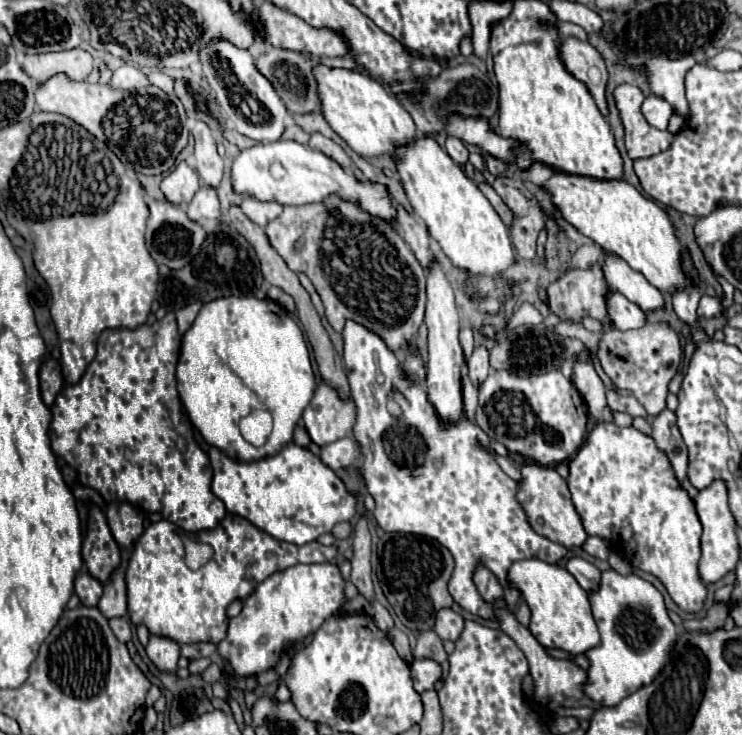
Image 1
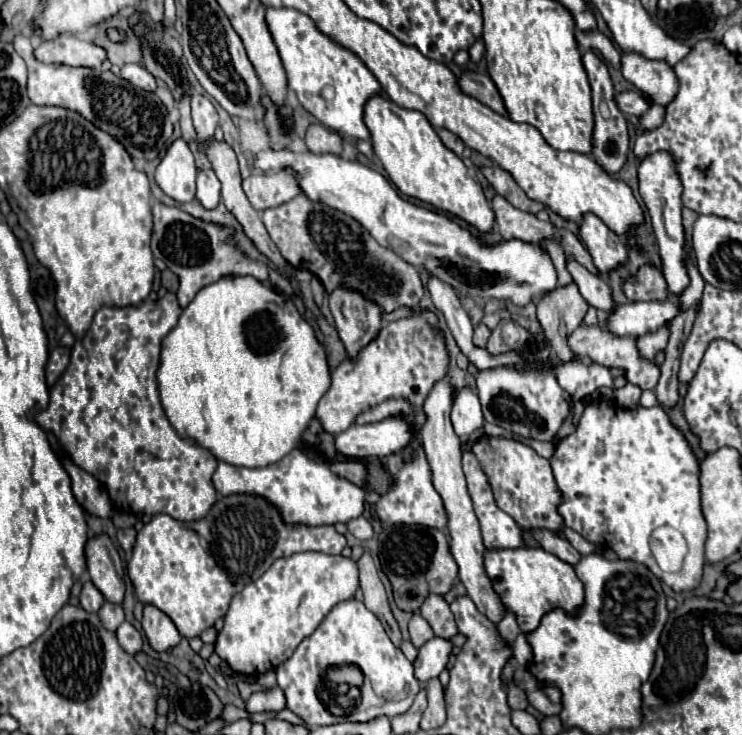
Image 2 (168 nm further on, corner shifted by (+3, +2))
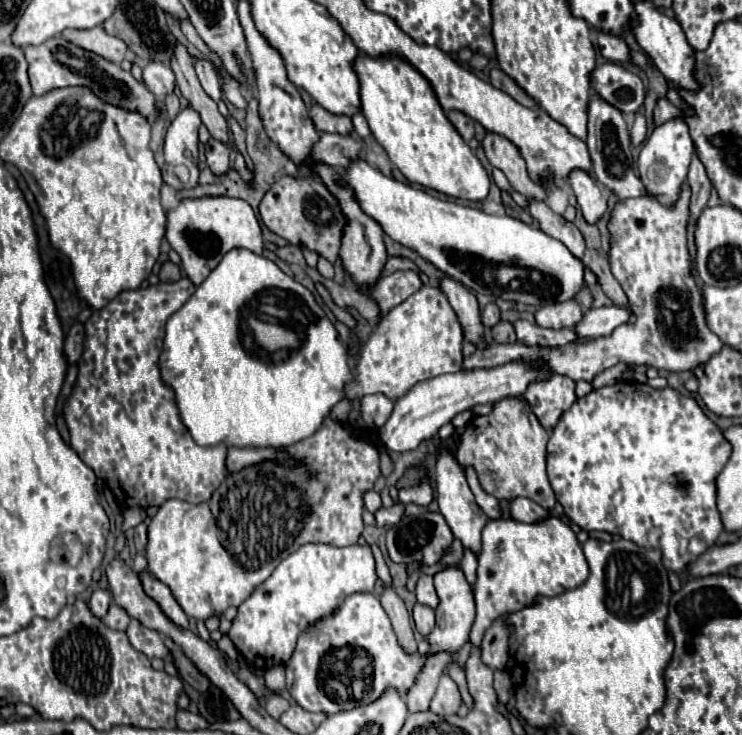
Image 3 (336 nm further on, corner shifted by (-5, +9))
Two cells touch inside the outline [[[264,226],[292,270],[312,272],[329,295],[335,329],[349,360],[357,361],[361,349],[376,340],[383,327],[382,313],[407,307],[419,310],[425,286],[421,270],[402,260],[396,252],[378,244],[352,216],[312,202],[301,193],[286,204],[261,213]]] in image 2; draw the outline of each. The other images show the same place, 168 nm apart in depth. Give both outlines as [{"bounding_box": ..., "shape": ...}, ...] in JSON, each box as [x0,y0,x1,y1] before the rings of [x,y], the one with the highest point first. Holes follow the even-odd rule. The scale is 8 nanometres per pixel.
[{"bounding_box":[261,193,426,314],"shape":[[[301,193],[286,204],[268,208],[261,215],[268,235],[289,267],[312,272],[320,279],[326,295],[338,288],[356,291],[364,299],[377,304],[384,314],[402,306],[419,310],[419,302],[426,289],[420,268],[378,244],[352,216],[322,202],[312,202]]]},{"bounding_box":[329,288,383,361],"shape":[[[342,288],[329,294],[329,306],[347,357],[357,361],[361,349],[376,340],[383,327],[383,312],[359,292]]]}]

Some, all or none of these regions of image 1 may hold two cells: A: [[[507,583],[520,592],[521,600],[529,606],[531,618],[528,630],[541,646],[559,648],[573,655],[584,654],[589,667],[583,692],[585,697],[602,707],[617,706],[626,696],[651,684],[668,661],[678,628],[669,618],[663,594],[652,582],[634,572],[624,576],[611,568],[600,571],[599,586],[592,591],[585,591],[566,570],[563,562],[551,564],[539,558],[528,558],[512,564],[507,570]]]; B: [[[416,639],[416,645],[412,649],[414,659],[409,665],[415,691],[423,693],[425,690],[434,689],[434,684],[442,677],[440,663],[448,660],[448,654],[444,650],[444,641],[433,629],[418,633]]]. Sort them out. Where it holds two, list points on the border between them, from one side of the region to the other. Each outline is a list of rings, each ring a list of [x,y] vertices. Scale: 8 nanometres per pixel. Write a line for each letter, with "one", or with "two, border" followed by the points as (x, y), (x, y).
A: two, border (588, 591), (588, 602), (598, 631), (599, 641), (583, 653)
B: two, border (414, 659), (430, 657), (440, 662)

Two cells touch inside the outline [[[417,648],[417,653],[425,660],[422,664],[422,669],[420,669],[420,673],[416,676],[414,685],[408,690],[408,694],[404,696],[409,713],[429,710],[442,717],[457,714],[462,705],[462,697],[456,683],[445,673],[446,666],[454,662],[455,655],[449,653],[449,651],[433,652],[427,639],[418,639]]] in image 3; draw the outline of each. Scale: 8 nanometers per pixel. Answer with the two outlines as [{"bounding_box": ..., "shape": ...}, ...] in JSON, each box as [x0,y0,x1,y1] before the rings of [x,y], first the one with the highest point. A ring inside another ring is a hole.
[{"bounding_box":[404,639,456,713],"shape":[[[418,639],[417,648],[417,653],[425,660],[414,685],[404,696],[409,713],[429,710],[430,701],[436,694],[439,680],[445,673],[446,666],[453,663],[456,658],[449,651],[433,652],[427,639]]]},{"bounding_box":[429,673,462,716],"shape":[[[443,673],[436,689],[436,694],[430,701],[429,711],[439,716],[457,714],[462,705],[462,697],[458,686],[449,675]]]}]

